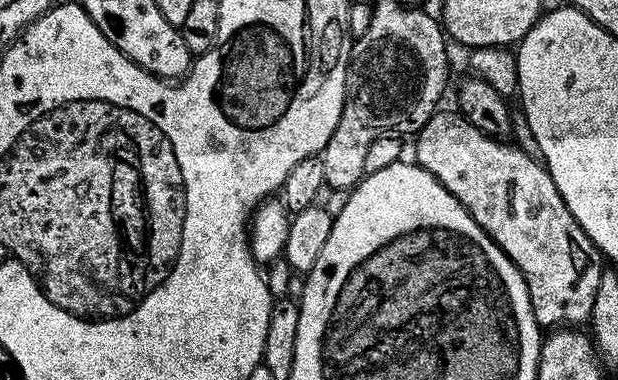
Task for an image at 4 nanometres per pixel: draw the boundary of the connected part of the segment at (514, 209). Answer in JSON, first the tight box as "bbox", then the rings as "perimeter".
{"bbox":[413,112,602,329],"perimeter":[[[435,112],[416,134],[413,159],[418,167],[435,176],[518,267],[539,329],[585,325],[592,314],[596,286],[600,286],[602,253],[568,210],[545,163],[534,161],[514,144],[506,144],[510,142],[476,130],[472,122],[451,112]]]}

